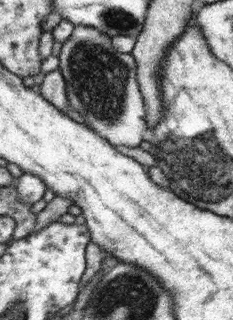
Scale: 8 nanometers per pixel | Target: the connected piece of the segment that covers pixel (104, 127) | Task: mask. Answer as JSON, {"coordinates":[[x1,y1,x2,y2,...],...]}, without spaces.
{"coordinates":[[75,25,70,37,63,41,59,59,59,72,64,76,67,98,70,108,86,117,91,128,105,137,113,146,126,145,138,148,145,145,147,125,146,110,140,92,140,86,135,80,136,65,131,54,120,53,111,42,111,37,95,27]]}

